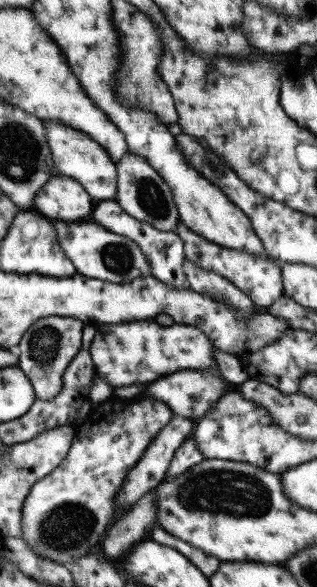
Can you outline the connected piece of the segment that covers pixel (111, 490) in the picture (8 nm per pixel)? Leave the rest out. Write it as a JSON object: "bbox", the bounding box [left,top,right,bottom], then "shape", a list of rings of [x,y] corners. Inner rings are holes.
{"bbox":[19,395,173,567],"shape":[[[144,395],[137,396],[130,400],[120,400],[120,398],[110,397],[108,400],[100,403],[93,404],[89,413],[83,422],[76,427],[76,431],[71,440],[70,448],[66,453],[66,456],[60,461],[60,464],[50,471],[45,477],[39,478],[34,484],[29,488],[26,498],[24,498],[21,508],[21,518],[19,536],[21,540],[25,542],[38,556],[42,558],[47,558],[56,564],[62,564],[68,567],[71,564],[71,560],[75,556],[80,556],[85,552],[88,552],[95,545],[99,545],[101,539],[105,535],[107,528],[113,523],[118,514],[115,512],[115,498],[117,495],[117,490],[122,487],[121,482],[125,477],[125,474],[130,472],[132,466],[139,461],[141,454],[145,452],[151,443],[152,438],[156,436],[156,433],[173,417],[172,411],[160,400],[155,399],[153,396]]]}

